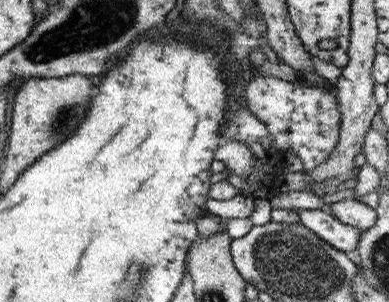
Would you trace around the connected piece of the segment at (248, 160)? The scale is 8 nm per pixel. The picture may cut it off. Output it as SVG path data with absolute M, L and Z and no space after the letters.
M238 140L222 142L212 155L215 160L222 162L226 169L240 177L248 178L254 171L254 158L250 150Z

